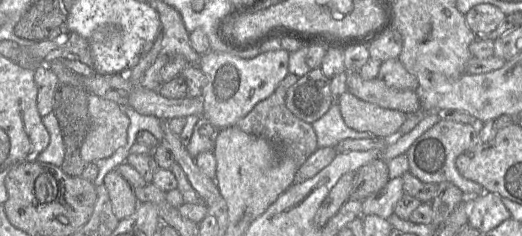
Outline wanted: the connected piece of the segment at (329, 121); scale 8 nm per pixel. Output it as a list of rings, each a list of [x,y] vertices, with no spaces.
[[[333,102],[329,110],[312,123],[317,136],[318,148],[333,147],[344,139],[363,139],[375,137],[369,132],[356,131],[348,127],[341,115],[337,102]]]

